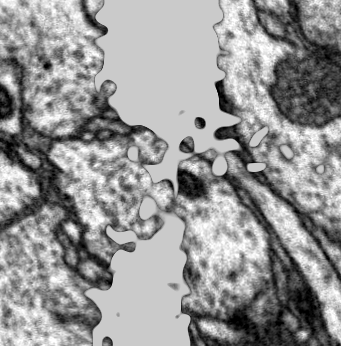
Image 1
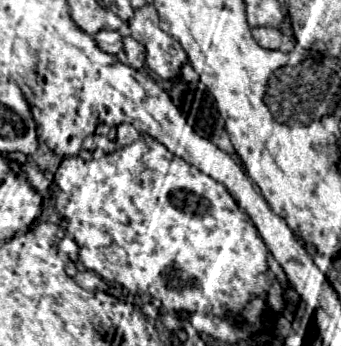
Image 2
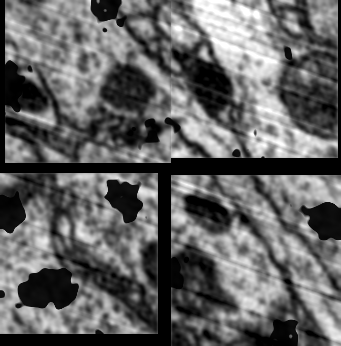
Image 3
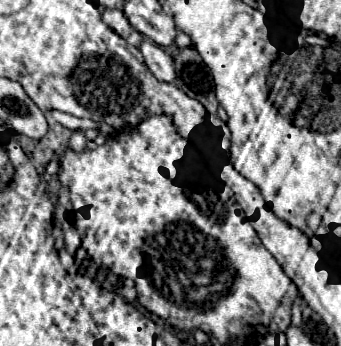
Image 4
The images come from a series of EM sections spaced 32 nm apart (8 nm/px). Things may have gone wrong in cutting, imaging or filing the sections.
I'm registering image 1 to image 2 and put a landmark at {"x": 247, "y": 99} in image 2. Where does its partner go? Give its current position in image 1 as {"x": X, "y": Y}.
{"x": 254, "y": 88}

